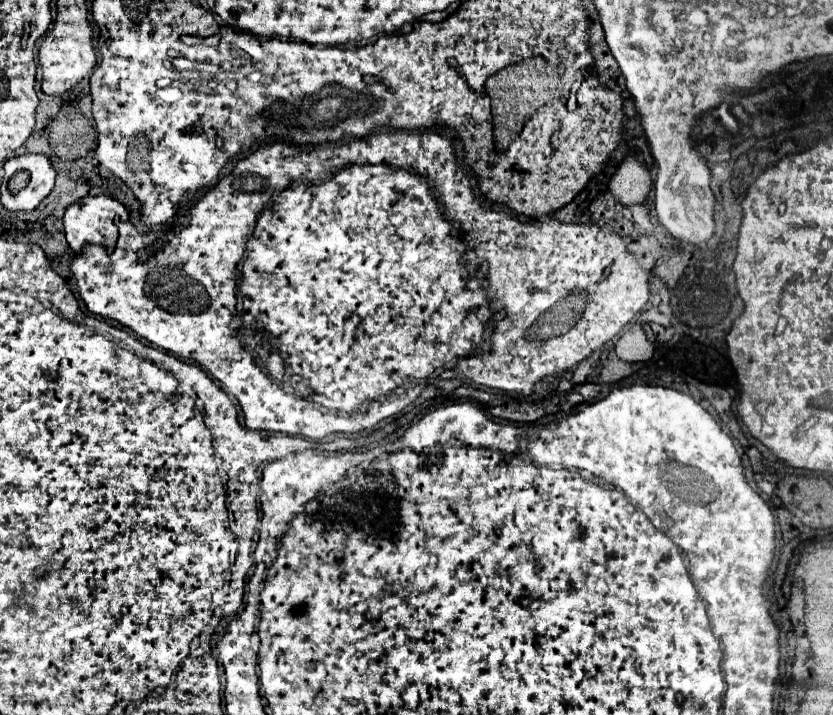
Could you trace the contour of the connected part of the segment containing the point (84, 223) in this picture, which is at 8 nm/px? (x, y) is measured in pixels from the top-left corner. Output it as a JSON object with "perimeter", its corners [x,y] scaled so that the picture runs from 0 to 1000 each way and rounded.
{"perimeter":[[[103,274],[86,285],[79,299],[77,299],[77,324],[84,347],[91,355],[98,355],[98,347],[103,341],[118,341],[127,347],[130,352],[137,350],[139,336],[142,336],[142,313],[139,310],[151,310],[154,308],[154,294],[137,277],[130,274]]]}

